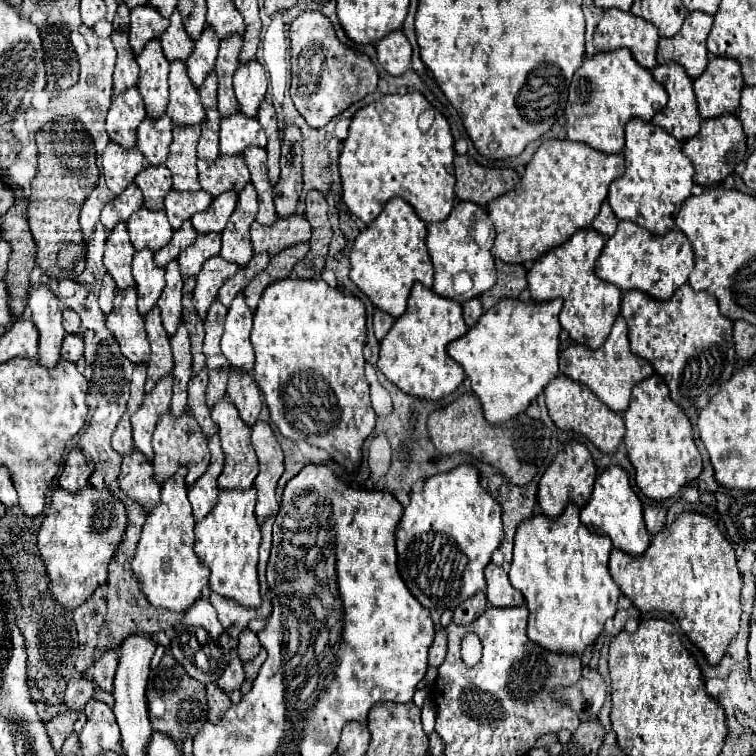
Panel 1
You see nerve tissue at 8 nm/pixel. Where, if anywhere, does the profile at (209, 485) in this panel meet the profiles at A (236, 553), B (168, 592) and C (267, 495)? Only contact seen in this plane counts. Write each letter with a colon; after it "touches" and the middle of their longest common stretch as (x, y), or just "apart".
A: touches (211, 509)
B: touches (190, 505)
C: apart

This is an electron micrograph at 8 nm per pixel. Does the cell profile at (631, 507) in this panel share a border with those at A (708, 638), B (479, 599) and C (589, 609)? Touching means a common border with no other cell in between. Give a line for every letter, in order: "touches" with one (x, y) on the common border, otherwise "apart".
A: touches (635, 555)
B: apart
C: touches (595, 530)

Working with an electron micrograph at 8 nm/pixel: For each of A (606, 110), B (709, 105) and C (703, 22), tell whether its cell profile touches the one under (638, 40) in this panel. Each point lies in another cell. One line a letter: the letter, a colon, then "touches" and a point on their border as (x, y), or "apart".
A: touches (630, 53)
B: apart
C: touches (656, 50)

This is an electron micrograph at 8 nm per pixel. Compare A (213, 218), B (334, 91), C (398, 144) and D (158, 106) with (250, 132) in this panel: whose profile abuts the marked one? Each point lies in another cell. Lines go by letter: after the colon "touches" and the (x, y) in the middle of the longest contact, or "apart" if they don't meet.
A: apart
B: apart
C: apart
D: apart

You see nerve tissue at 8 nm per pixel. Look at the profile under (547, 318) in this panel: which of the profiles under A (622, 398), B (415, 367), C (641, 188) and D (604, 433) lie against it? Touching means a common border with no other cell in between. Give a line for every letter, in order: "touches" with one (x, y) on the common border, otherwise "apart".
A: touches (558, 363)
B: touches (452, 357)
C: apart
D: touches (550, 382)

